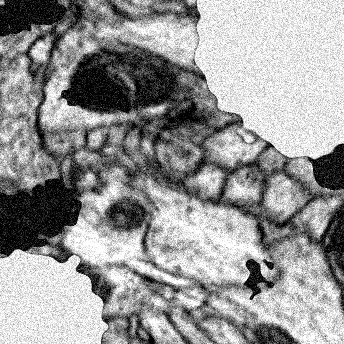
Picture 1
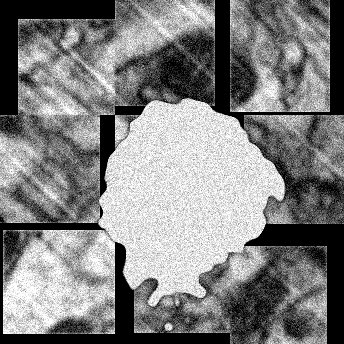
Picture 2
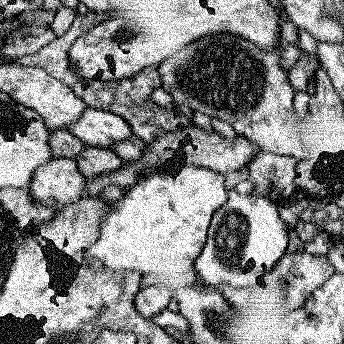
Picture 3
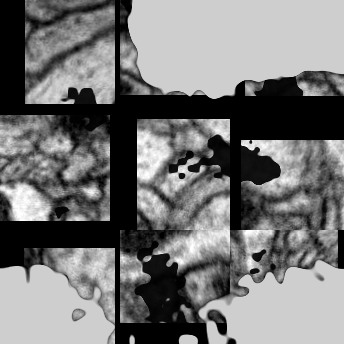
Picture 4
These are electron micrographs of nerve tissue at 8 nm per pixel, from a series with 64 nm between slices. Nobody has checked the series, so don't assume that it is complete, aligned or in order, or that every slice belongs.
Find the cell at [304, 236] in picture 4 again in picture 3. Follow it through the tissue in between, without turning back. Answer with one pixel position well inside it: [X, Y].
[306, 231]

